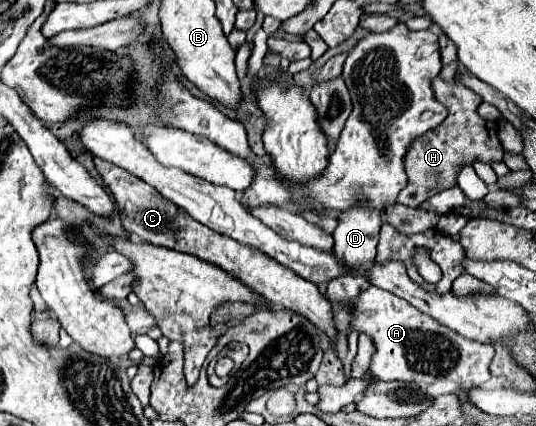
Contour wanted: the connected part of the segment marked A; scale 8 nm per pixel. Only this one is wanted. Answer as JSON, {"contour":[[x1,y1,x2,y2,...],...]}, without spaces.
{"contour":[[371,285,355,299,355,329,375,339,375,355,371,361,371,375,379,381,407,381,407,383,437,383,439,379,455,381,459,387,481,387,491,379,489,365,495,355,491,345,475,343,459,333,443,327,417,307,399,299,395,293]]}

